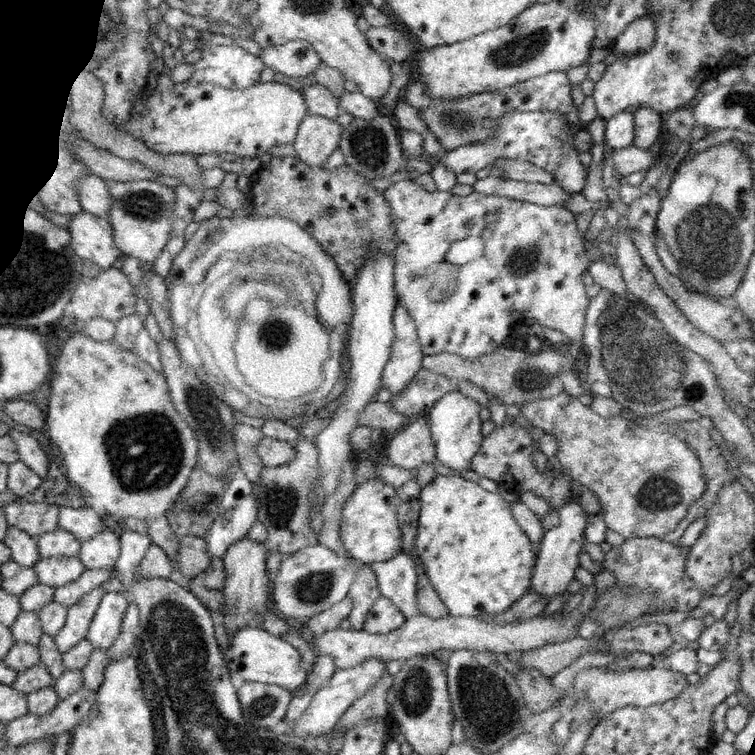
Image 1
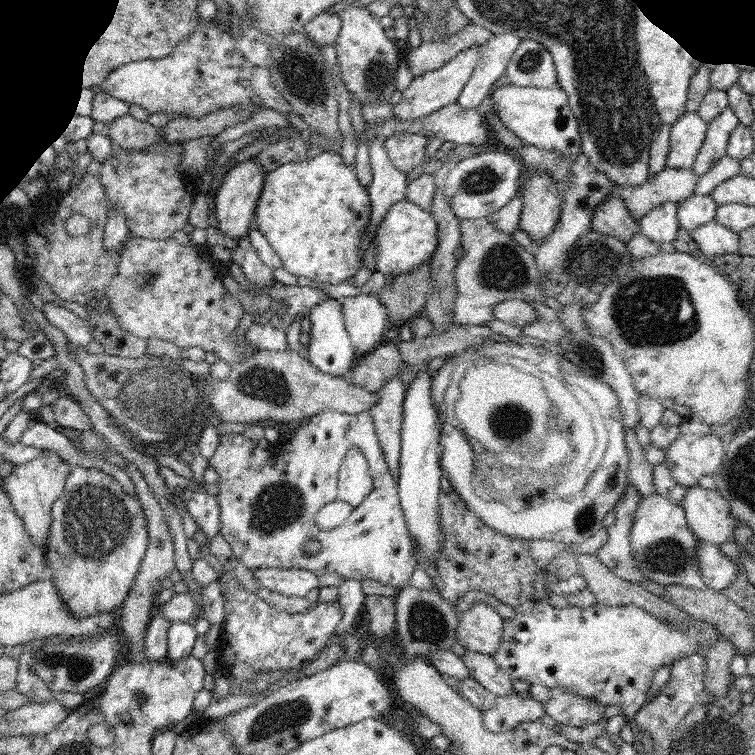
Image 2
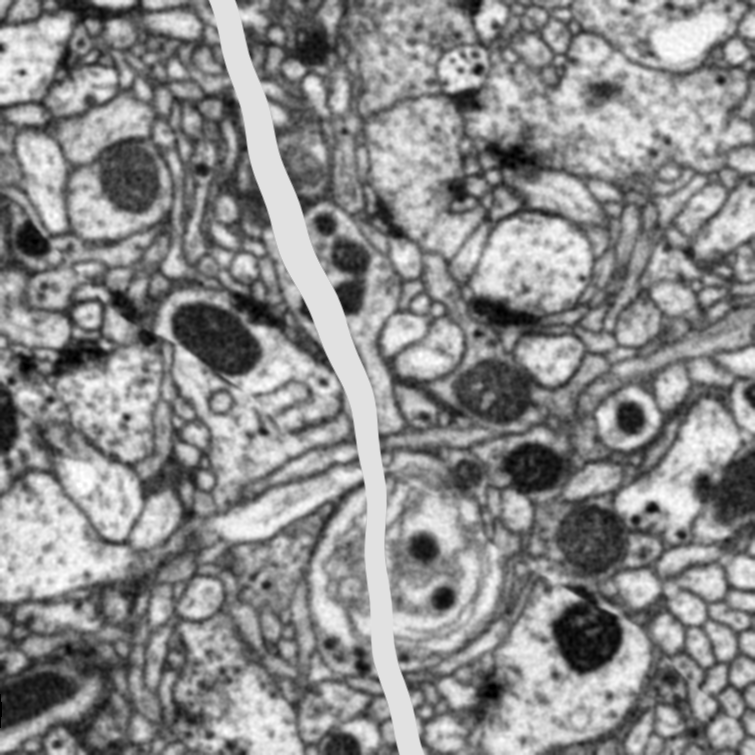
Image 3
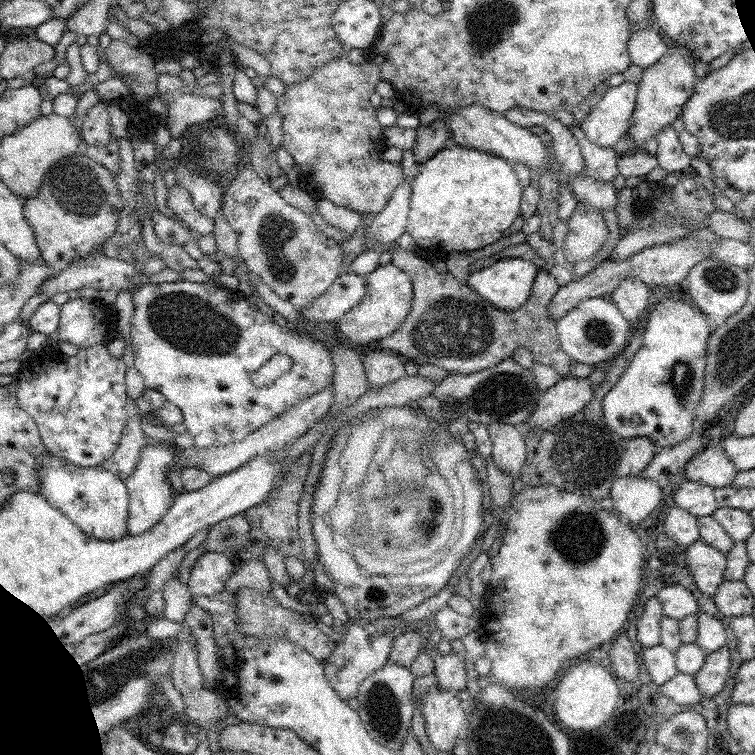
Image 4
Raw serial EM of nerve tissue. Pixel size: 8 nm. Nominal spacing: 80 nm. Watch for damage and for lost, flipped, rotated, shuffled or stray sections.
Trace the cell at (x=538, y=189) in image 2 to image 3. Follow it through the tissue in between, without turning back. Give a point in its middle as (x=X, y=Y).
(x=595, y=479)

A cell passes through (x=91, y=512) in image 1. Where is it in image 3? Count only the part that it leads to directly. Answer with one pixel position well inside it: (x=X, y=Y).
(x=668, y=632)

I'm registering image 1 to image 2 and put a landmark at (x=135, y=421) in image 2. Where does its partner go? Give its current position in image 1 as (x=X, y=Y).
(x=668, y=341)

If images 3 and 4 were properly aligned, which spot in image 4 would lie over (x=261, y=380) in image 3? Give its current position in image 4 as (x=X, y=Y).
(x=246, y=358)

